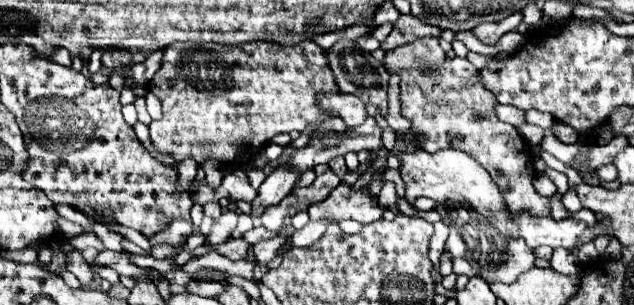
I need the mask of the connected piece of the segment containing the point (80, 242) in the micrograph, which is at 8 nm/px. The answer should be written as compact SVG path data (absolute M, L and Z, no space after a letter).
M83 233L68 239L68 242L77 249L84 249L88 246L96 248L98 251L105 249L103 242L93 233Z

